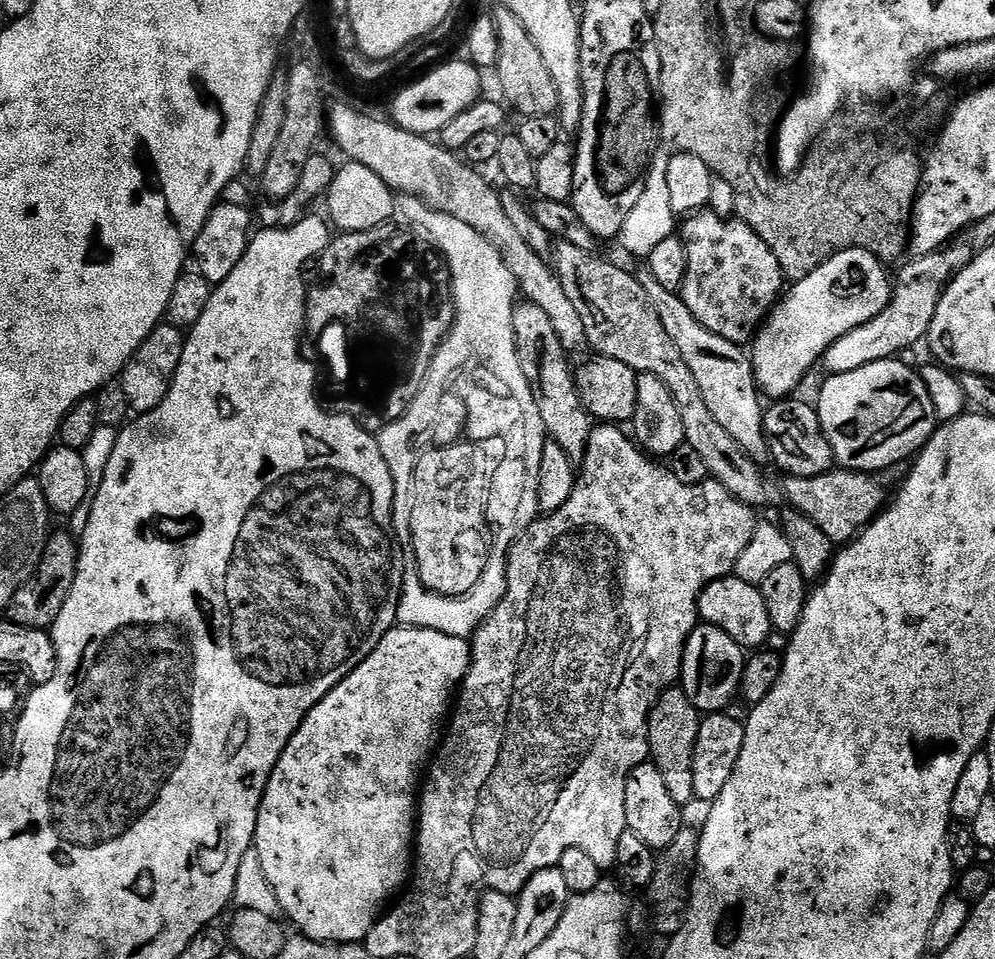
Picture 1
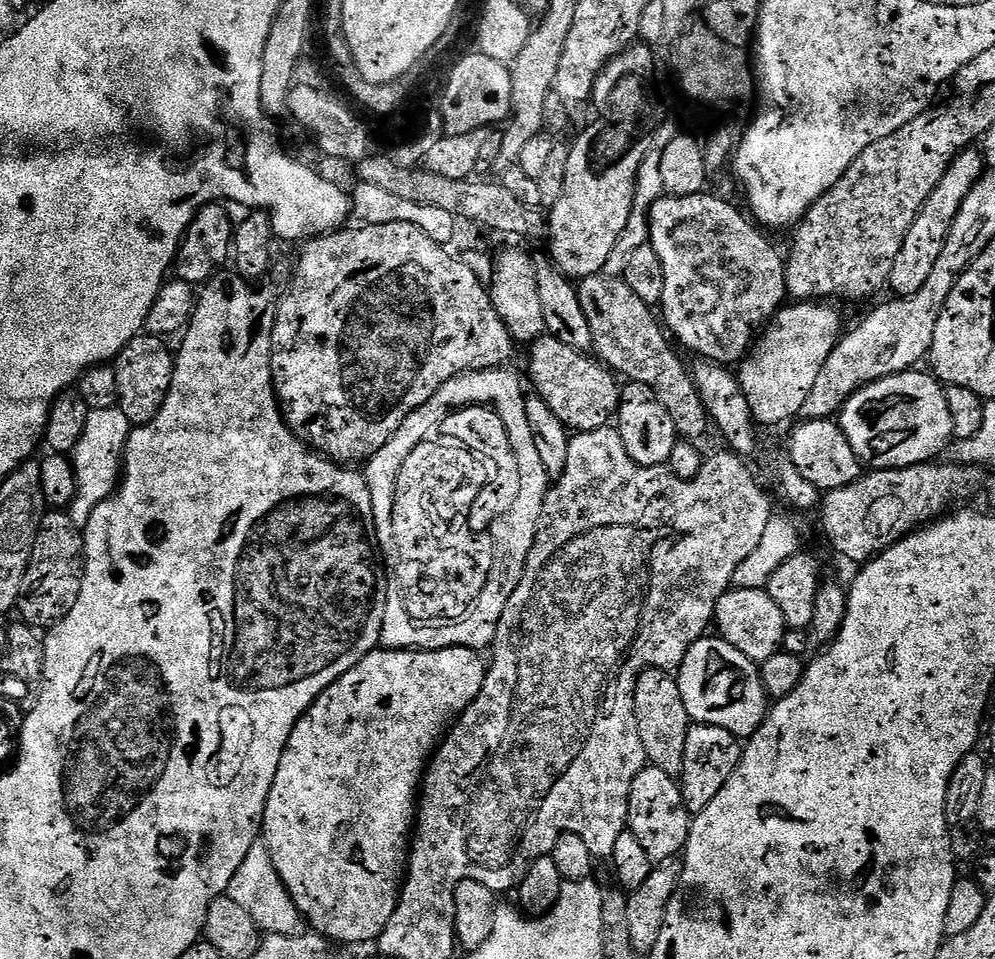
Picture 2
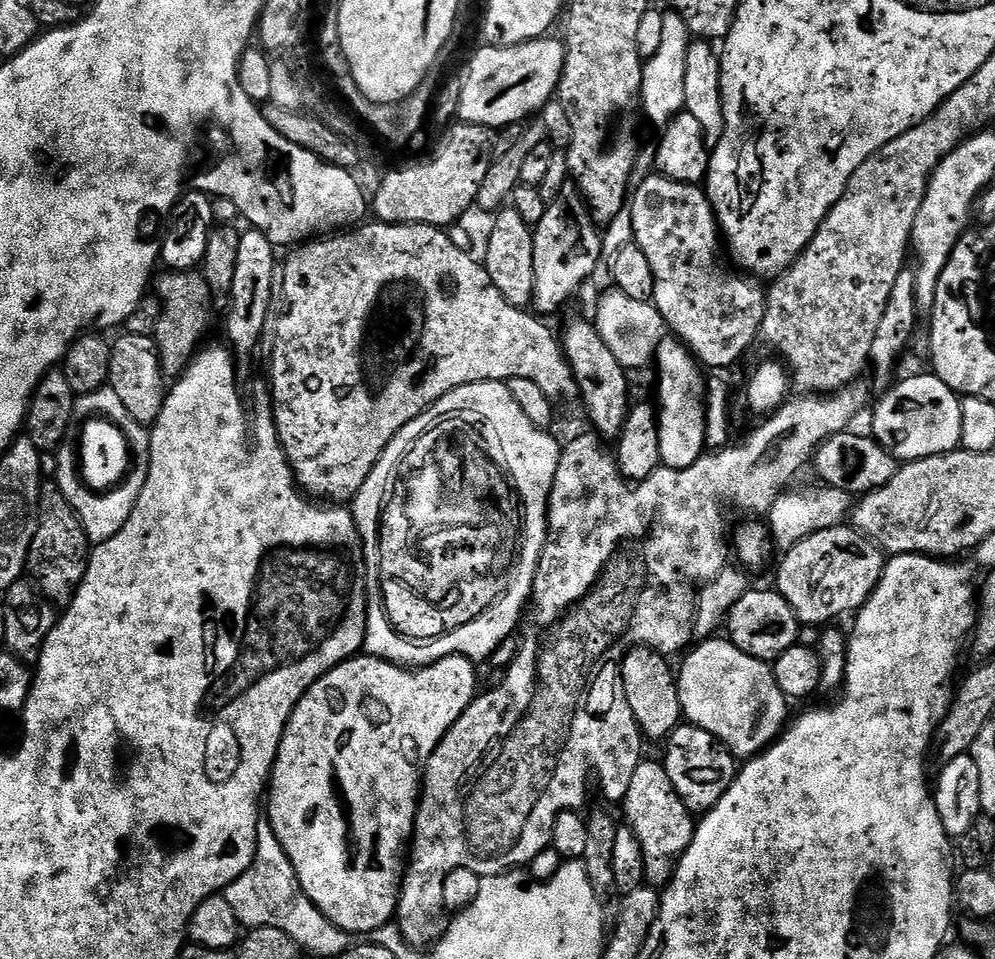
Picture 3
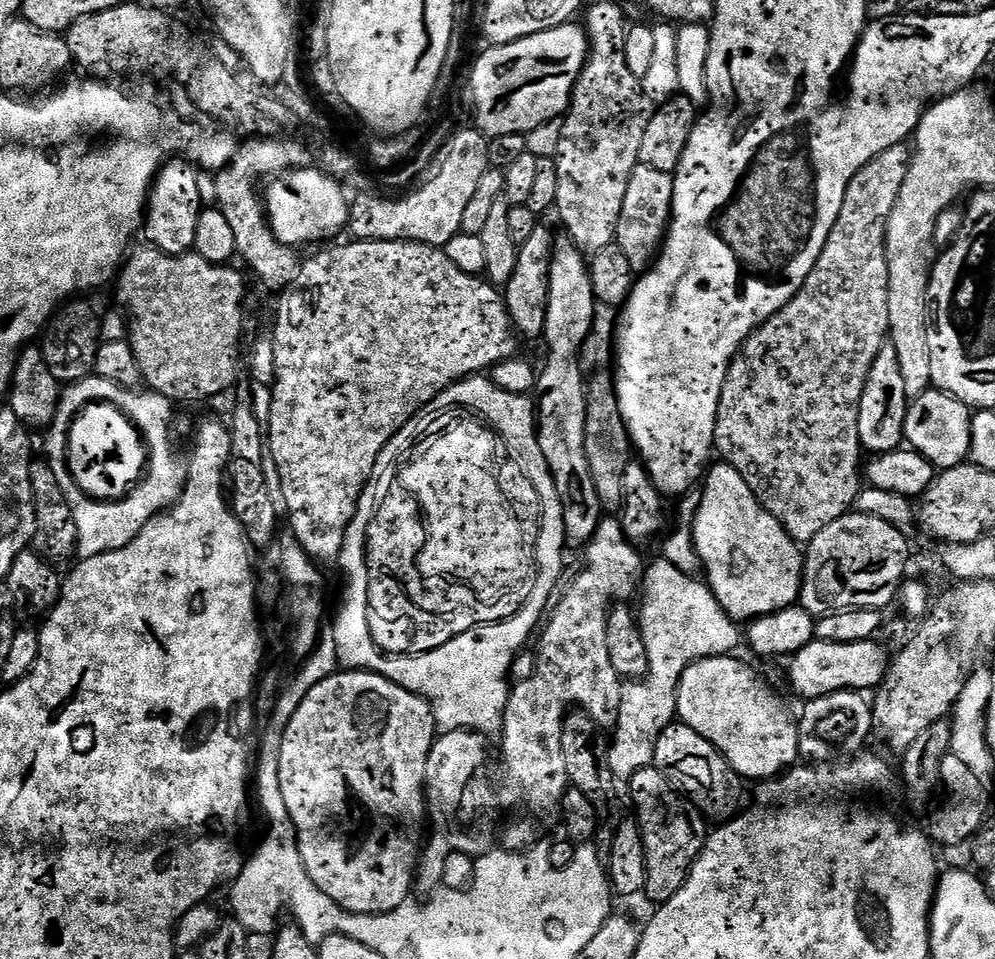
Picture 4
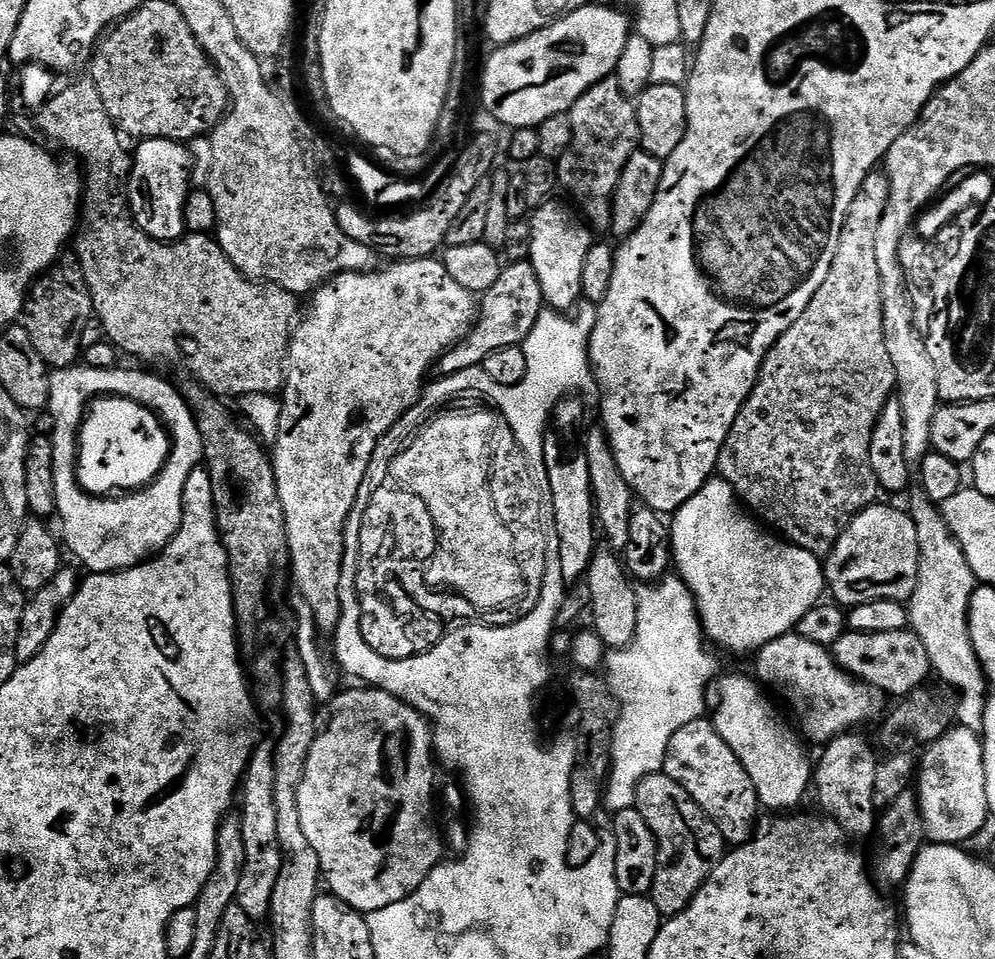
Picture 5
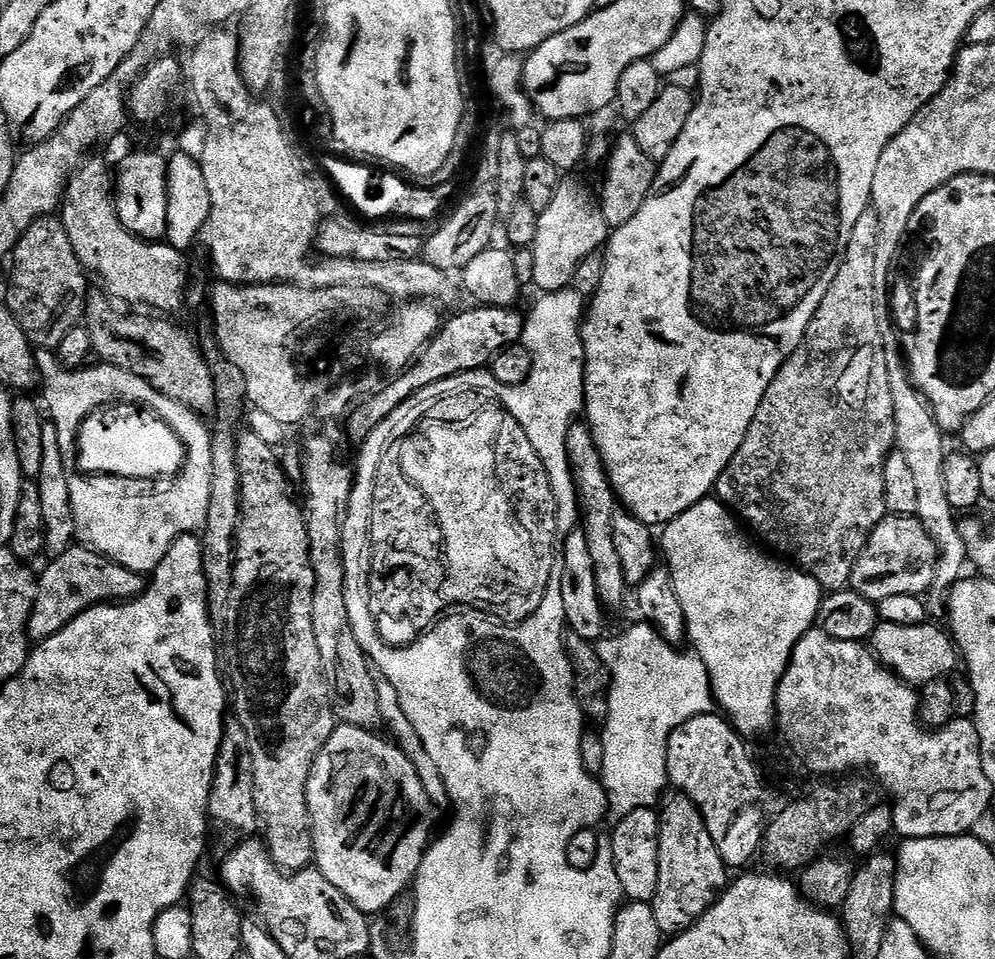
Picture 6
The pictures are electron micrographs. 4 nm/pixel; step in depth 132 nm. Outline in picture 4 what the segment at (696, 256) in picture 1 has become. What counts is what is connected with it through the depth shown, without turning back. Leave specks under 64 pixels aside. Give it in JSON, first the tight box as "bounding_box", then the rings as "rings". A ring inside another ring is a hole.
{"bounding_box":[616,163,674,274],"rings":[[[639,163],[630,174],[630,187],[622,202],[622,218],[618,218],[616,243],[622,246],[626,259],[637,274],[643,273],[655,261],[662,241],[668,234],[668,221],[672,218],[672,199],[674,186],[673,173],[654,170],[654,166]]]}

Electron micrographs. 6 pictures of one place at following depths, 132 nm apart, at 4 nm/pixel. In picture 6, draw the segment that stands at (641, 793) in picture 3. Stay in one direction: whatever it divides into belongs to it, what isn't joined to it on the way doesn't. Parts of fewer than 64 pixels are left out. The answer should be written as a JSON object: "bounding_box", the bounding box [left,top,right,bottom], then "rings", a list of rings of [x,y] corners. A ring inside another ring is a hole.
{"bounding_box":[650,795,730,938],"rings":[[[665,795],[658,811],[658,890],[650,903],[659,930],[665,937],[671,938],[698,923],[702,914],[706,914],[706,910],[710,910],[710,906],[720,899],[724,889],[729,887],[730,869],[724,863],[722,854],[718,854],[718,846],[714,846],[714,838],[710,838],[710,830],[689,796]]]}

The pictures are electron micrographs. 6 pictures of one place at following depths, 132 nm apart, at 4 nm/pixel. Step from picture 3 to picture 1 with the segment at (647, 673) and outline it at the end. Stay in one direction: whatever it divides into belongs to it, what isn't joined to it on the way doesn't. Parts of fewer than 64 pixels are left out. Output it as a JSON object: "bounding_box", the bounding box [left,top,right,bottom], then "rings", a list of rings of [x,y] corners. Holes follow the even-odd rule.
{"bounding_box":[648,686,701,806],"rings":[[[679,686],[666,689],[648,713],[648,754],[651,763],[656,765],[658,774],[662,774],[662,782],[666,782],[670,798],[681,806],[696,800],[694,746],[698,742],[701,719],[701,712],[696,709],[694,702],[690,702],[690,698],[686,698],[684,689]]]}

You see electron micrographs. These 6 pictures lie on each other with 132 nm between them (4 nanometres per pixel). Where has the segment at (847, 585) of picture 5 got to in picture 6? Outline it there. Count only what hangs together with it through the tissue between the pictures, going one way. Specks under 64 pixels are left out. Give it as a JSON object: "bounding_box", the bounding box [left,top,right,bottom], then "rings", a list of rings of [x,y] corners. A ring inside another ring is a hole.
{"bounding_box":[851,516,936,602],"rings":[[[915,516],[884,517],[870,534],[862,554],[852,571],[851,591],[878,602],[890,594],[924,596],[934,582],[936,573],[936,544]]]}

